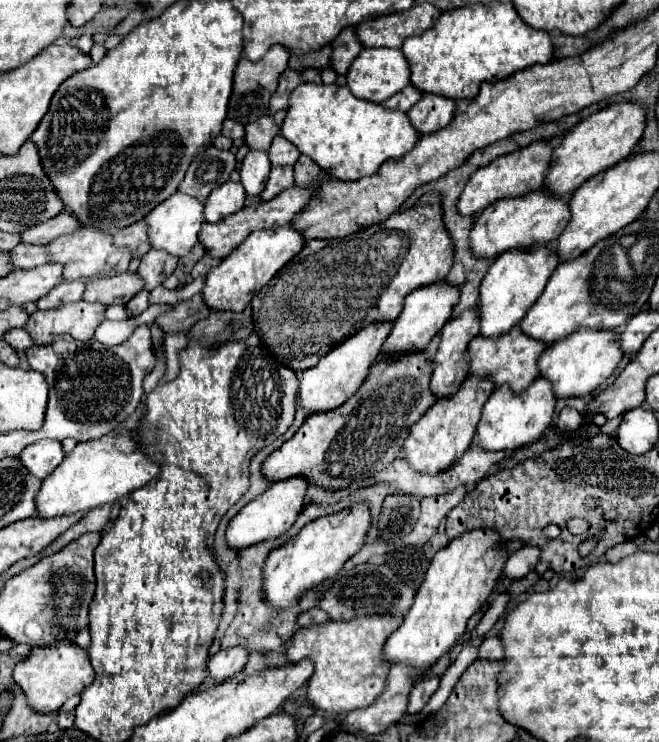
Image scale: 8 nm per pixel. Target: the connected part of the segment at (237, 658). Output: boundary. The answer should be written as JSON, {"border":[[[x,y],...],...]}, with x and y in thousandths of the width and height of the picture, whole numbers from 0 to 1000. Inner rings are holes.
{"border":[[[352,872],[352,875],[331,877],[316,891],[316,912],[325,920],[340,920],[343,915],[361,910],[370,902],[373,891],[376,891],[376,877],[373,875]]]}

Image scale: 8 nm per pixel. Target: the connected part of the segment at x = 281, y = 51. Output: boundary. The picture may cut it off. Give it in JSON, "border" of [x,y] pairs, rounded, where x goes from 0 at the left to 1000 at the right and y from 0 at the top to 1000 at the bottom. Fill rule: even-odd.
{"border":[[[413,61],[410,69],[388,85],[382,85],[376,77],[367,77],[355,96],[355,120],[352,120],[352,131],[346,142],[346,158],[364,166],[379,166],[404,155],[410,150],[407,136],[419,125],[422,106],[428,96],[437,90],[437,80],[440,80],[440,69],[431,61]]]}

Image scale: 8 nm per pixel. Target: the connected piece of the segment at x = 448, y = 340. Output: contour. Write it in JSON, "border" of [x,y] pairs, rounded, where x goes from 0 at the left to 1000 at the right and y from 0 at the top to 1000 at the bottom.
{"border":[[[704,419],[695,430],[683,430],[668,449],[668,468],[659,481],[653,524],[662,538],[683,535],[707,511],[710,489],[704,484],[710,462],[725,449],[722,419]]]}

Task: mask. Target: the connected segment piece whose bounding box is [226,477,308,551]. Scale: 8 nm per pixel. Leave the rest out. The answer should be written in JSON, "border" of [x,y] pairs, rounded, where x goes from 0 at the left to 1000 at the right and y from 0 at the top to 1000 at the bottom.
{"border":[[[449,643],[449,646],[416,651],[395,670],[382,673],[346,705],[346,713],[343,713],[346,737],[355,743],[367,743],[370,737],[379,737],[379,735],[388,735],[388,732],[398,732],[407,726],[422,726],[425,721],[431,721],[431,716],[437,716],[437,710],[443,710],[443,705],[449,702],[449,697],[455,694],[455,689],[461,683],[464,659],[467,659],[467,651],[461,651],[461,646],[455,646],[455,643]]]}

